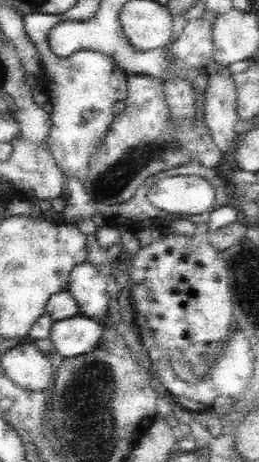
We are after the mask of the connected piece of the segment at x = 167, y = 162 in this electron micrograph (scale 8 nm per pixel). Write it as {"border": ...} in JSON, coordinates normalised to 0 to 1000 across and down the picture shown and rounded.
{"border":[[[486,160],[494,193],[486,199],[483,236],[452,247],[421,277],[421,288],[398,301],[394,312],[363,327],[344,351],[340,377],[324,403],[328,413],[375,437],[409,442],[475,439],[498,435],[544,398],[560,398],[575,385],[691,357],[722,353],[776,353],[792,361],[830,361],[857,355],[857,327],[830,314],[803,275],[780,262],[772,249],[737,258],[672,262],[656,253],[645,216],[637,216],[637,193],[629,169]]]}

